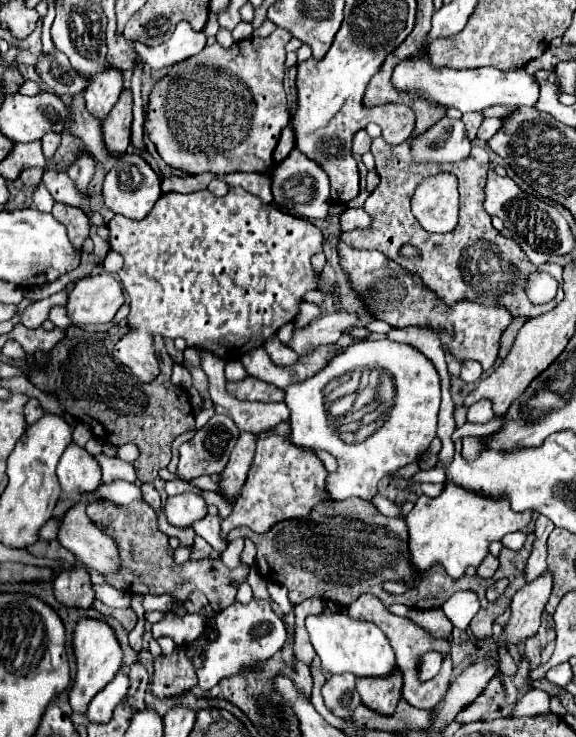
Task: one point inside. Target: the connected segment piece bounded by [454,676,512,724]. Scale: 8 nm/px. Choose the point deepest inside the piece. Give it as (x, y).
(490, 705)

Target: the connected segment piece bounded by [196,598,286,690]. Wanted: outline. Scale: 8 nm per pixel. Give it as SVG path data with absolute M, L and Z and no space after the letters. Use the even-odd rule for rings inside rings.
M252 600L250 604L234 602L232 606L224 608L216 616L218 638L210 642L204 654L204 666L196 672L198 684L204 690L210 690L222 678L240 672L242 668L252 668L252 664L268 660L274 656L286 642L286 628L280 616L270 608L268 600Z

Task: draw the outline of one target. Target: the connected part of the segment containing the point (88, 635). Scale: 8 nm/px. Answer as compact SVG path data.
M82 618L76 624L72 646L76 654L76 678L74 678L74 686L70 692L70 706L74 712L86 714L90 700L118 674L122 660L124 660L124 652L112 626L104 620L94 620L94 618Z

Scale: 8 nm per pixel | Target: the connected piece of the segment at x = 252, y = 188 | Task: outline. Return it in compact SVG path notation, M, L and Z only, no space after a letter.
M238 172L238 174L228 174L226 182L230 186L244 186L244 190L262 198L262 202L272 202L272 178L262 176L262 174L248 174L248 172Z

